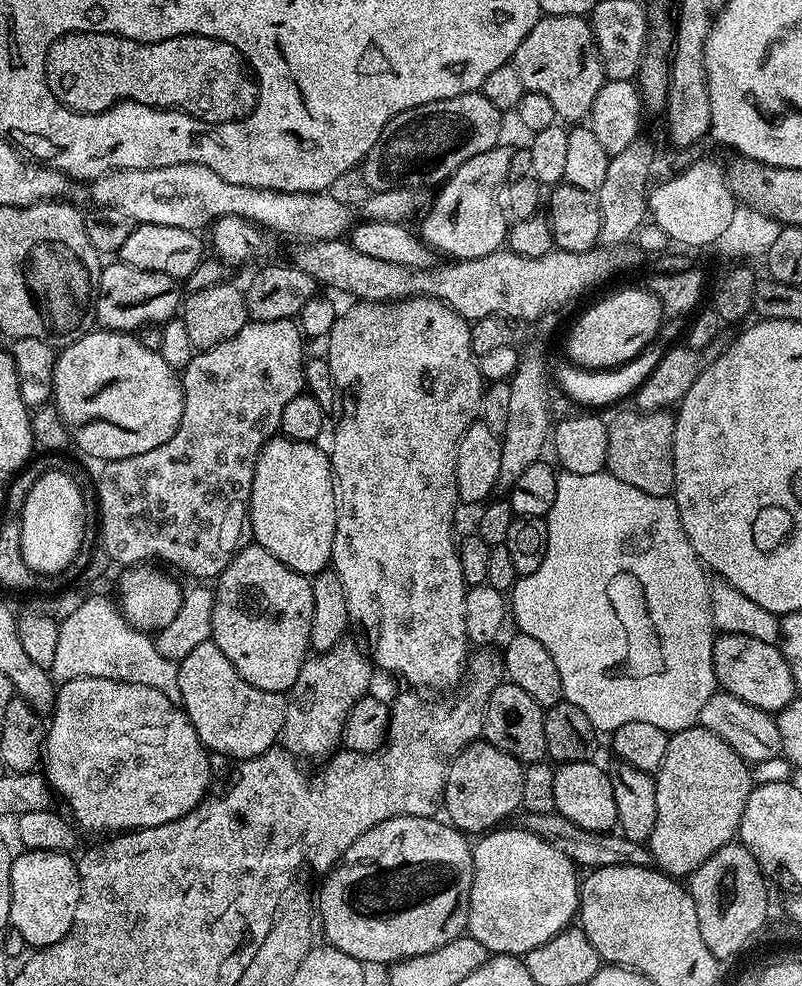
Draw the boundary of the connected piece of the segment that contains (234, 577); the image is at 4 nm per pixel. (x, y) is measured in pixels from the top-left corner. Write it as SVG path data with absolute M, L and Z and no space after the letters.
M253 542L220 572L214 591L212 643L230 658L234 670L238 670L250 686L291 693L312 646L310 626L314 618L314 590L311 579L290 570L290 566L278 562L270 550Z

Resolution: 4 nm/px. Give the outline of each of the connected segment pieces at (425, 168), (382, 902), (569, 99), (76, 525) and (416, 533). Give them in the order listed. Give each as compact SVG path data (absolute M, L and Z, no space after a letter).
M481 91L407 108L386 122L382 134L378 134L378 142L364 155L362 171L366 186L372 192L391 188L420 190L425 187L423 184L439 186L466 162L466 158L489 152L501 143L500 119L500 109Z
M395 816L362 834L350 845L340 858L339 864L323 877L324 885L320 888L320 908L318 904L318 924L324 927L324 936L331 947L342 950L342 954L350 954L350 958L360 961L365 966L384 964L391 966L399 960L414 958L422 954L430 954L430 950L438 950L438 946L446 946L459 936L465 935L468 926L468 895L472 885L472 850L469 837L451 823L431 816Z
M541 15L539 22L522 38L514 57L518 74L522 77L522 86L529 92L543 94L553 104L557 117L564 122L580 122L589 115L594 106L594 98L598 98L598 90L606 79L604 67L598 54L596 39L592 33L592 25L582 16L546 16Z
M63 470L42 474L42 478L30 486L20 511L22 558L28 569L40 576L56 576L72 566L82 546L84 519L84 494L75 478Z
M411 296L409 300L394 300L386 304L370 304L367 302L356 302L337 315L334 326L328 331L326 343L328 343L328 352L326 359L330 366L330 374L336 383L336 390L340 397L338 400L340 417L336 420L336 429L332 432L332 448L330 447L330 459L332 461L332 474L336 485L336 499L338 507L336 509L336 529L334 530L334 542L332 543L332 559L330 561L331 571L338 574L342 582L342 590L346 590L346 606L348 607L348 618L353 625L360 624L364 631L364 636L368 639L366 643L367 651L370 653L370 659L377 669L384 672L393 672L396 676L401 676L408 684L417 684L420 688L452 688L455 689L461 683L462 677L466 672L466 665L470 659L470 641L468 638L468 601L466 599L466 585L462 578L462 566L460 565L460 553L458 551L457 541L452 540L452 519L456 516L456 504L458 497L456 495L456 455L458 454L458 442L462 434L470 427L478 416L478 409L481 407L482 393L486 388L485 381L480 375L476 360L472 356L471 346L471 327L469 321L463 320L450 306L446 306L441 300L435 300L429 296Z

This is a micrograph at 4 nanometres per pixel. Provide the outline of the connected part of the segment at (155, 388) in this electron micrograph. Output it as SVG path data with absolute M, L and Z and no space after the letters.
M93 330L78 338L78 342L65 344L57 351L52 400L64 419L71 443L73 440L86 455L99 462L107 462L134 458L138 454L146 454L146 450L162 446L162 442L170 442L170 438L174 438L174 430L178 430L182 422L184 385L177 369L171 368L160 357L159 351L142 346L136 334Z

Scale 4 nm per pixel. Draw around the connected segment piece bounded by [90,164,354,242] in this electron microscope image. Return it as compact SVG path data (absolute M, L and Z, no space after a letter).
M179 164L178 166L158 166L157 168L118 168L114 172L105 172L91 181L92 204L97 208L122 210L132 216L136 224L153 224L154 226L178 226L182 230L199 233L200 228L207 229L216 221L226 216L237 216L249 220L271 232L282 232L286 236L301 236L301 241L338 240L353 227L354 210L342 206L327 191L322 192L279 192L254 186L238 186L226 182L222 174L214 174L210 166L201 164Z

